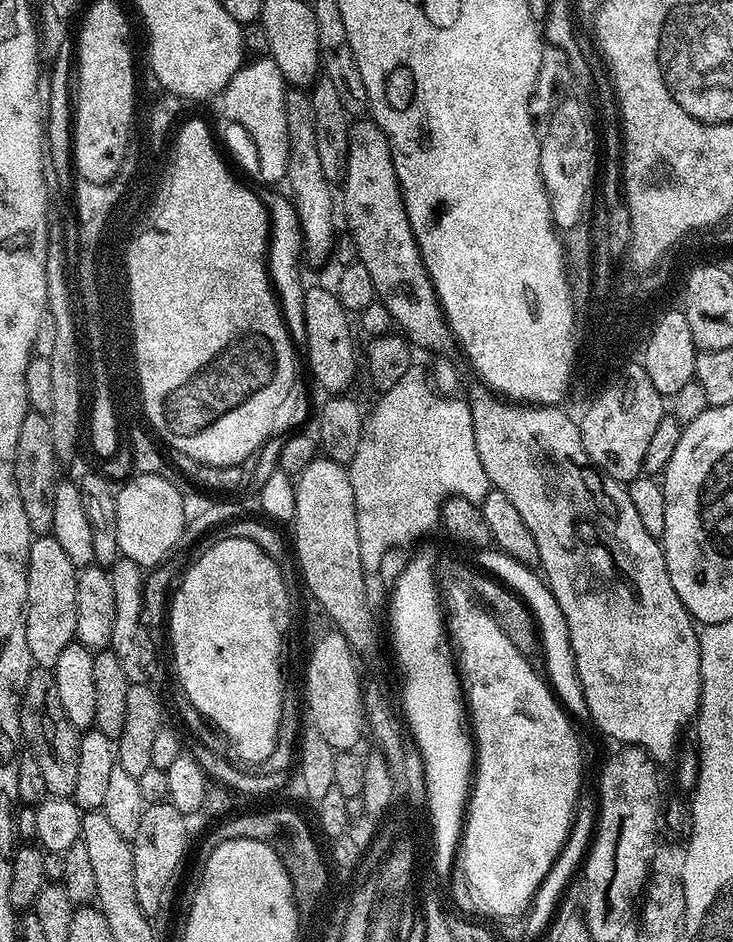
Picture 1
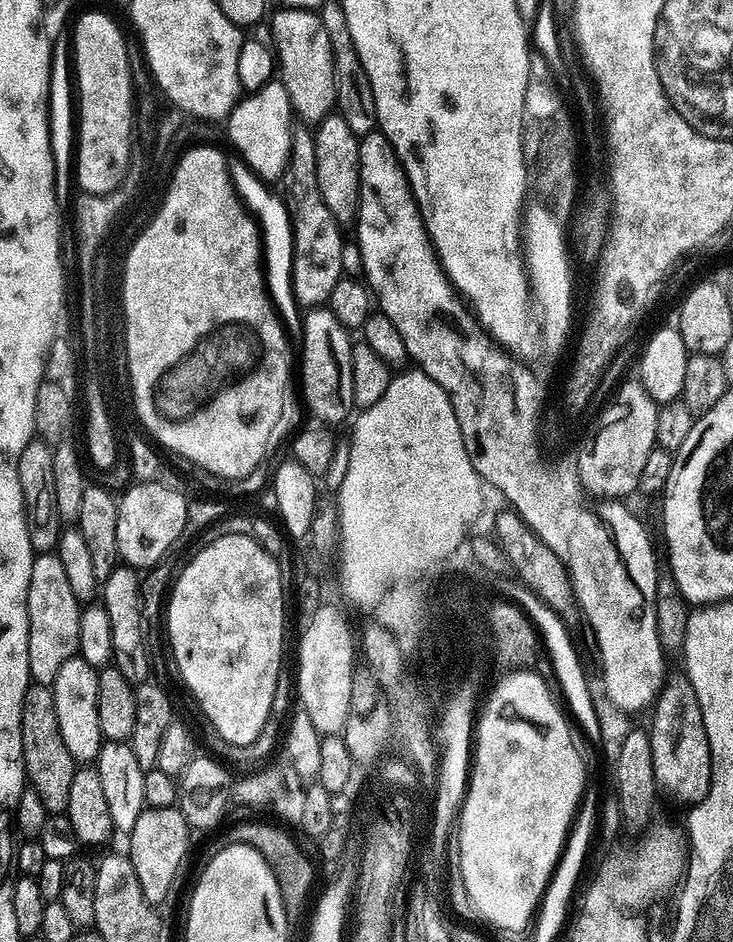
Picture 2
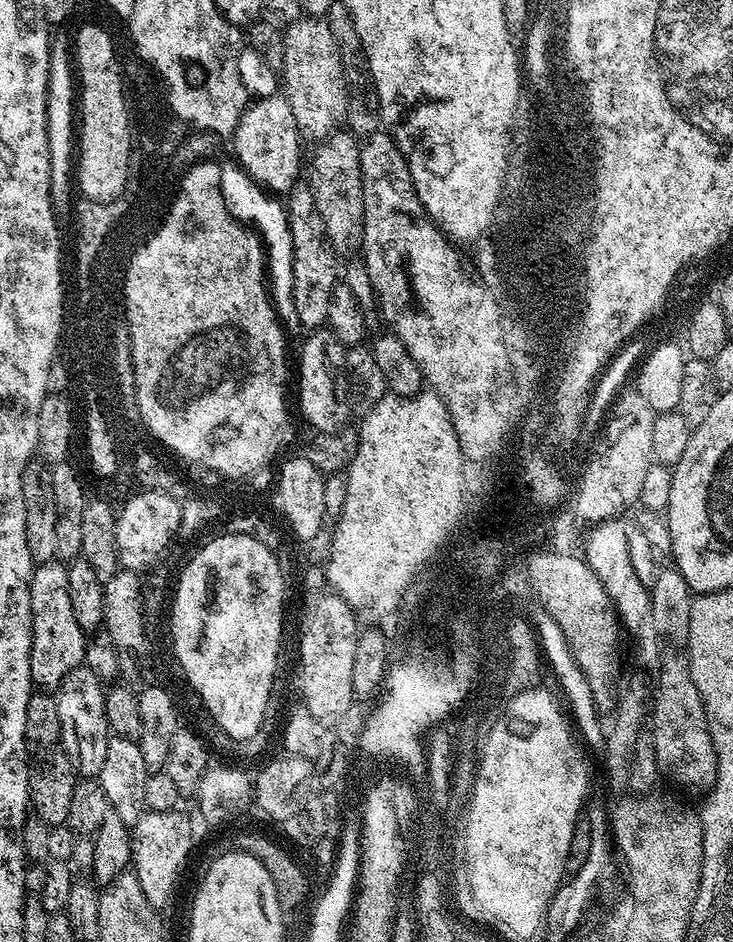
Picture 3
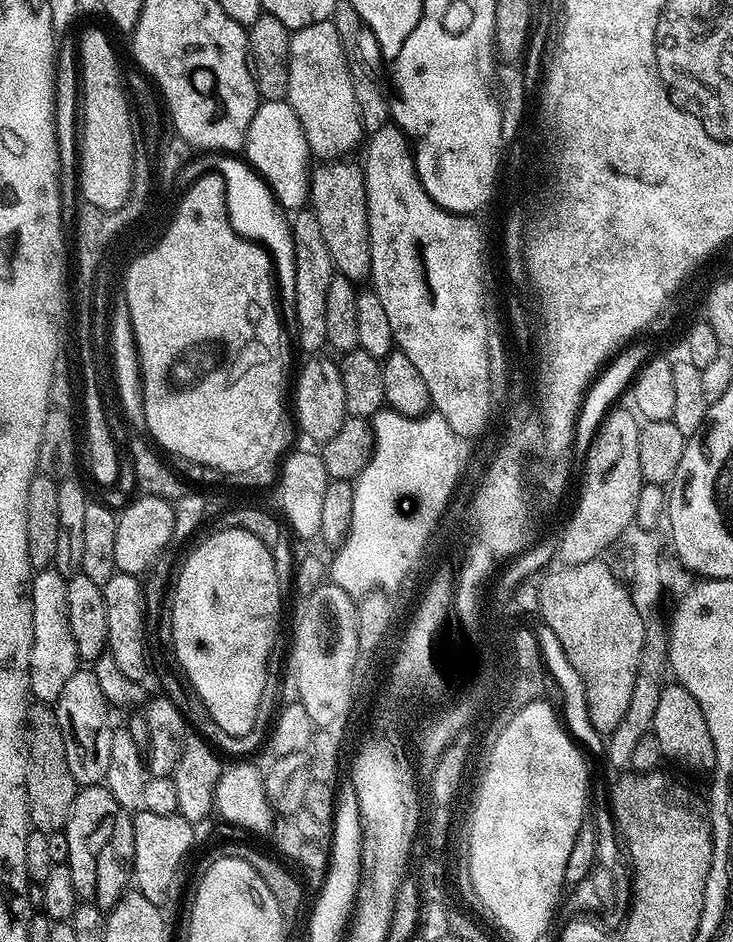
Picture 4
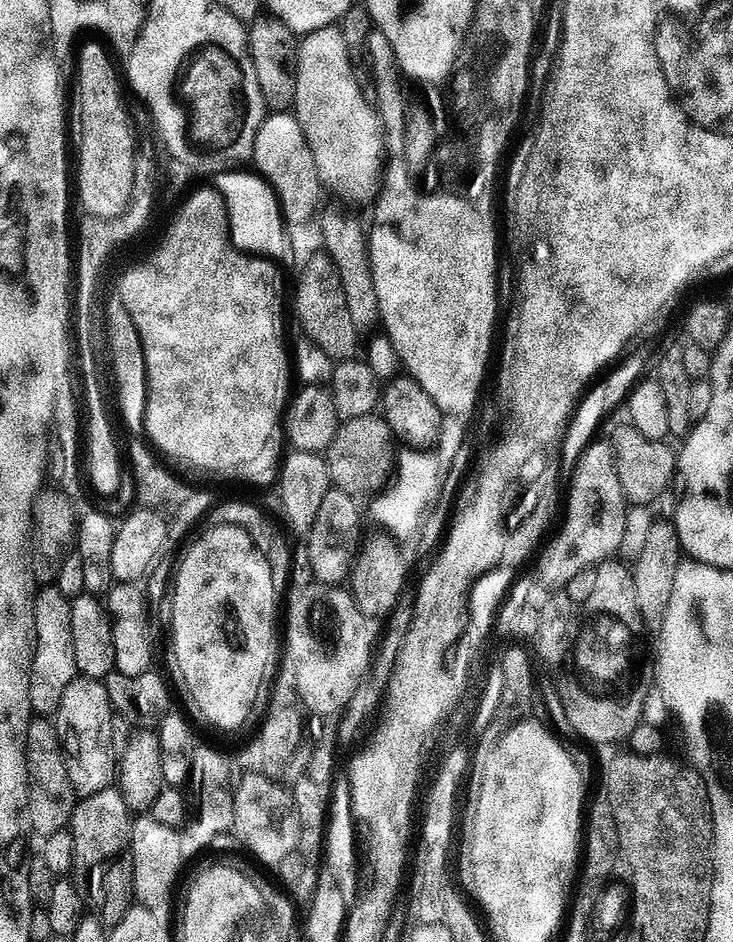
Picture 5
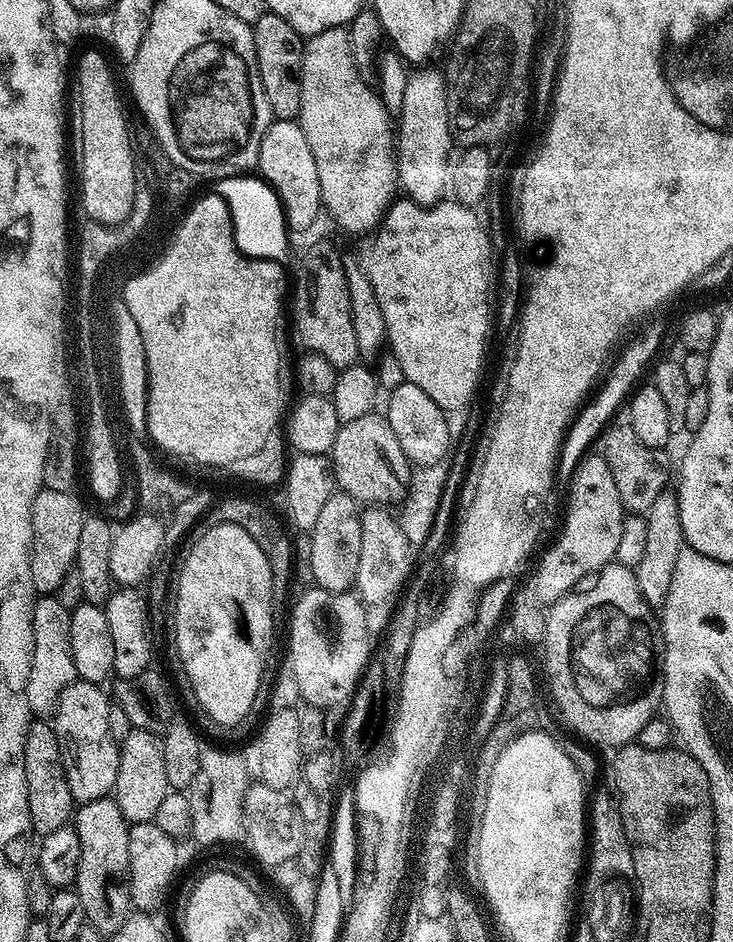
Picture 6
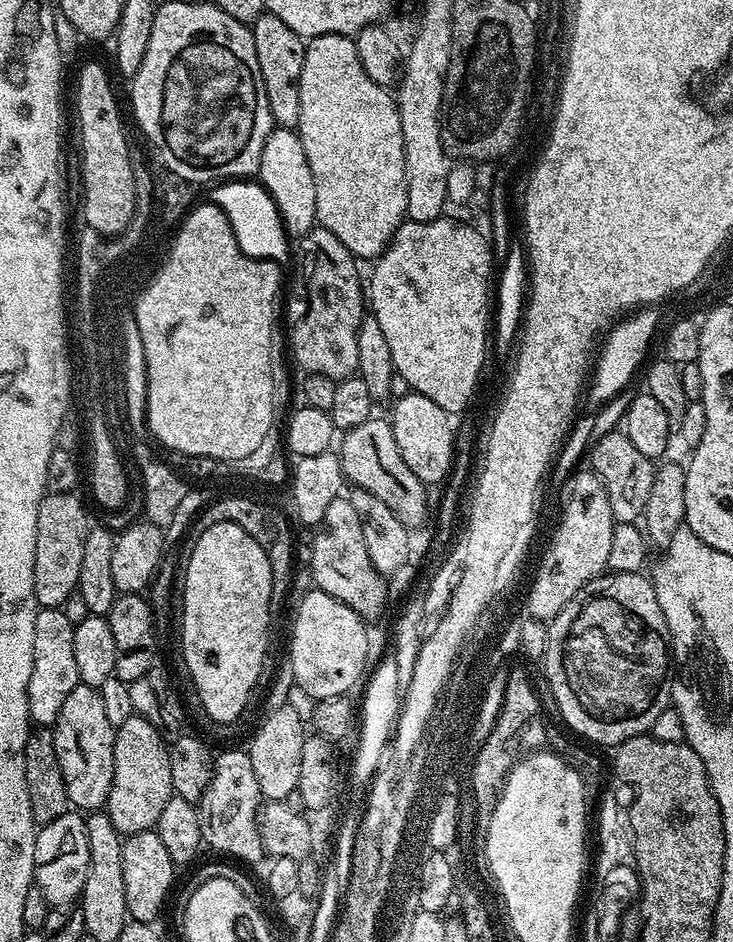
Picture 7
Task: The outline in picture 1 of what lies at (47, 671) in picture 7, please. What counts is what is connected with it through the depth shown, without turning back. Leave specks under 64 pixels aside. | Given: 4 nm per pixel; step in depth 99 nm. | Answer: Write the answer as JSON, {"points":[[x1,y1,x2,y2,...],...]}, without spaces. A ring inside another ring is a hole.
{"points":[[40,534,33,539,28,555,28,602,24,605,26,622,26,646,32,655,33,665,55,669,59,655,66,646,76,640,78,626,78,569,70,562,62,545,50,534]]}

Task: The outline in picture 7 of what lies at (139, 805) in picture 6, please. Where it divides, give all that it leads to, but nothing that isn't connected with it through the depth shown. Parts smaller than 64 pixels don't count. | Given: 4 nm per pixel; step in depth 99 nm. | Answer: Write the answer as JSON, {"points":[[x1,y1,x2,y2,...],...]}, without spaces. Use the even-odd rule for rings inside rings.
{"points":[[128,714,124,721,119,721,114,738,114,782,110,786,106,814,110,822,125,837,130,837,136,832,147,832,155,829,158,814,162,814,166,802,173,796,172,779,170,778,170,758,168,757,169,745,160,737,158,730,146,722,146,718,135,714]]}

